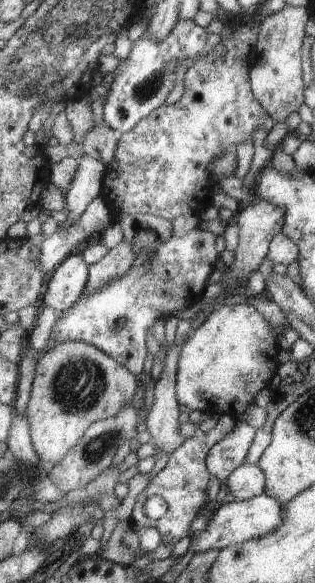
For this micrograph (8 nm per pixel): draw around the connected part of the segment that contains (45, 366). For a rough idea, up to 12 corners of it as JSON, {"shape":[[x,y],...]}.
{"shape":[[66,340],[37,363],[27,418],[59,464],[138,379],[105,351]]}

